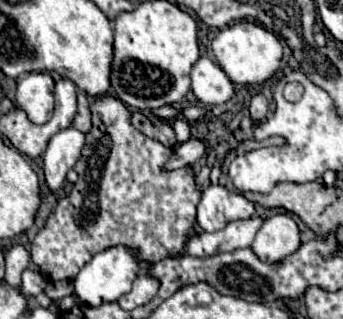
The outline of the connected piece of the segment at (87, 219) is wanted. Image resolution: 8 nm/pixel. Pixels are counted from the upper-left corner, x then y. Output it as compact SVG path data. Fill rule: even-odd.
M113 95L97 97L91 103L91 113L93 113L93 129L87 133L87 143L83 147L79 161L75 163L79 181L73 185L71 195L59 199L45 227L31 241L33 263L51 281L73 279L95 253L113 247L117 243L133 247L137 259L147 263L157 263L161 259L185 253L187 241L197 233L195 209L201 199L201 193L195 187L195 177L191 167L165 171L161 165L171 157L173 149L167 149L159 141L139 133L129 121L131 113L117 97Z

